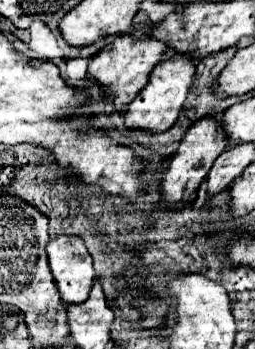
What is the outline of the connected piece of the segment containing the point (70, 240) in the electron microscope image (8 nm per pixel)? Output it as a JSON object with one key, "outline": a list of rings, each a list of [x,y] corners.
{"outline":[[[59,235],[47,243],[47,255],[63,303],[83,303],[95,279],[85,241],[79,235]]]}

